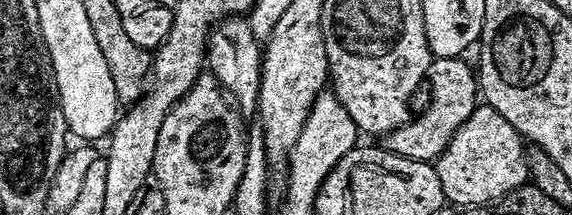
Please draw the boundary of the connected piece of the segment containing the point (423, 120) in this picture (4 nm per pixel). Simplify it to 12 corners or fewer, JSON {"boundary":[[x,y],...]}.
{"boundary":[[463,56],[433,57],[428,110],[383,148],[435,162],[478,104]]}

